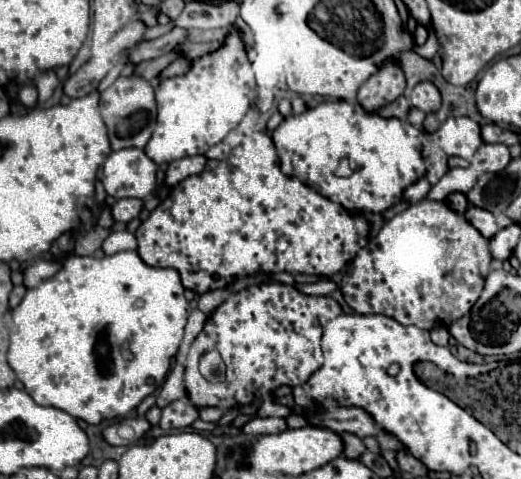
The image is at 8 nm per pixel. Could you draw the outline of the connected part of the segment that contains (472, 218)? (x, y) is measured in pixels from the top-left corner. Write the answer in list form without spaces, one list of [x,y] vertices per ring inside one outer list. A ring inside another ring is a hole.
[[[467,207],[465,211],[465,219],[485,237],[491,239],[497,233],[497,225],[495,225],[495,217],[493,213],[485,211],[485,209],[477,209],[477,207]]]

